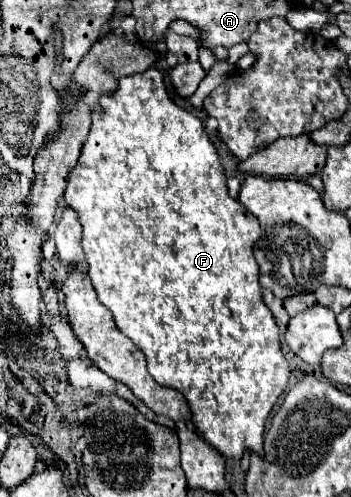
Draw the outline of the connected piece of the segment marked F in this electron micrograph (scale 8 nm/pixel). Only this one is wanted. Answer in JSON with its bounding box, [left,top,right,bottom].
[64,69,290,457]

